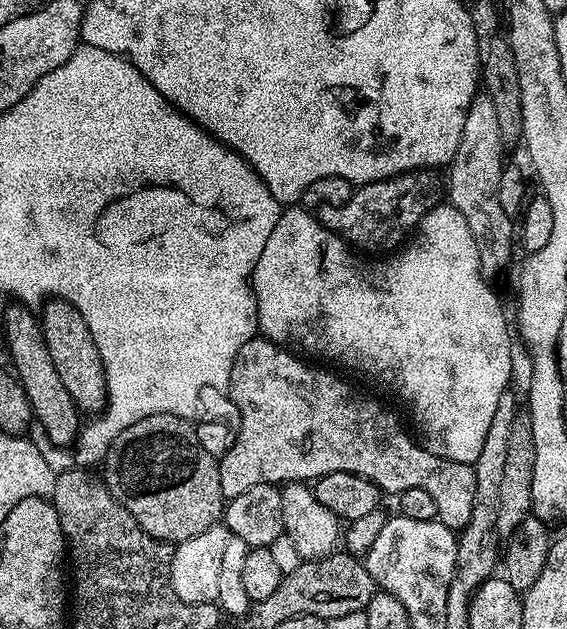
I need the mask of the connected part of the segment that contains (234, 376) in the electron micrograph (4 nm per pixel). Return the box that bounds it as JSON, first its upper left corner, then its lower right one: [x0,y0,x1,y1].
[219,338,476,530]

